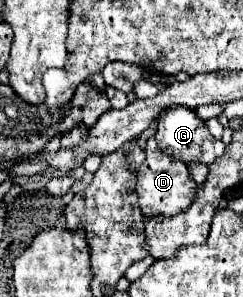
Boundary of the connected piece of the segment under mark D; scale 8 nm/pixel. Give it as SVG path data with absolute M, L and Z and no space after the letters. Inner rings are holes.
M152 136L146 146L146 160L138 170L138 184L136 184L136 194L140 198L140 210L144 216L174 216L182 210L188 208L190 200L194 198L194 188L196 182L190 178L188 168L184 164L168 154L162 154L162 150L156 144L156 138Z

